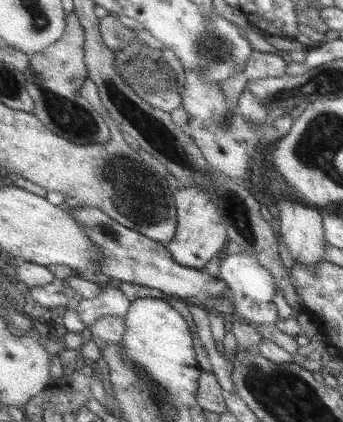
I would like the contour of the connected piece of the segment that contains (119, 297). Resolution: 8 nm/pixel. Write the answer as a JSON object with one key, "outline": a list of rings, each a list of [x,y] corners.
{"outline":[[[118,283],[107,284],[101,293],[91,299],[78,299],[74,304],[75,311],[79,311],[83,321],[89,327],[95,320],[103,316],[125,317],[132,302],[127,299],[127,295],[121,291]]]}

